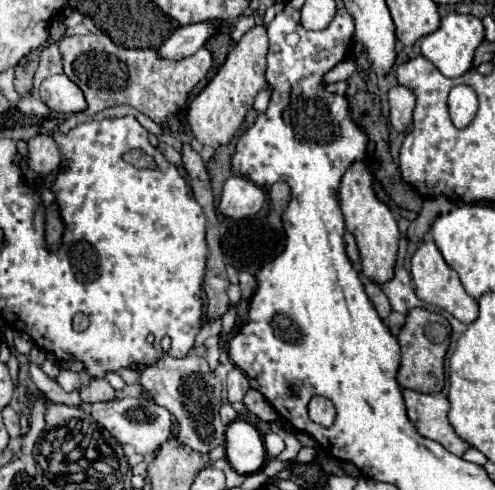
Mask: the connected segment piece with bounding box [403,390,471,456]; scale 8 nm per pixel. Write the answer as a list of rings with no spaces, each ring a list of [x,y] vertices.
[[[405,390],[403,396],[407,406],[407,416],[411,418],[421,436],[439,442],[457,456],[463,456],[471,448],[465,440],[457,436],[457,432],[447,420],[449,412],[447,396],[441,398],[435,394],[421,394],[415,390]]]

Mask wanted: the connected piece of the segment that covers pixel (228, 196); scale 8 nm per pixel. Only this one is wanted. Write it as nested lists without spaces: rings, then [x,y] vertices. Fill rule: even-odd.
[[[231,176],[223,186],[219,212],[231,220],[243,220],[255,216],[263,204],[265,192],[259,186],[241,176]]]

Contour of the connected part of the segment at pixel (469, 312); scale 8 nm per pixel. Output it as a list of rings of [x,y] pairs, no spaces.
[[[423,240],[419,244],[417,252],[411,258],[411,276],[413,276],[415,292],[417,292],[417,298],[419,300],[429,302],[429,304],[435,304],[435,306],[447,310],[449,314],[453,314],[463,324],[471,324],[479,316],[477,300],[471,298],[465,292],[465,288],[463,288],[457,272],[447,266],[447,262],[443,260],[443,256],[441,256],[441,252],[439,252],[439,248],[435,246],[433,240]]]

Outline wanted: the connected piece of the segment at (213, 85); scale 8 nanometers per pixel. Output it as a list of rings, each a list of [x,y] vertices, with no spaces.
[[[265,26],[251,28],[229,52],[225,64],[219,68],[215,78],[193,98],[193,102],[187,108],[187,124],[197,142],[211,148],[231,142],[231,138],[243,124],[245,114],[251,110],[255,96],[267,84],[265,80],[267,52],[269,52],[269,38]]]

